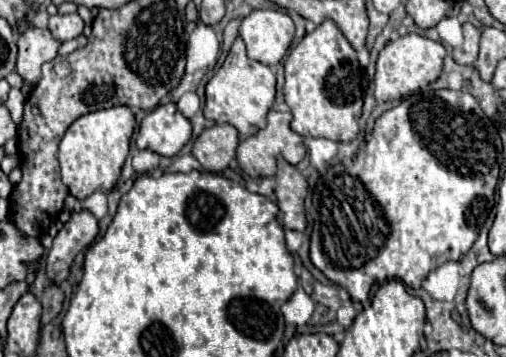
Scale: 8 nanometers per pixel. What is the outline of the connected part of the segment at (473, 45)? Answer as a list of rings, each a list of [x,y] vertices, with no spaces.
[[[471,22],[463,24],[463,34],[465,34],[465,42],[453,50],[453,60],[457,64],[475,64],[477,62],[477,54],[479,54],[479,40],[481,40],[481,30],[475,28]]]

